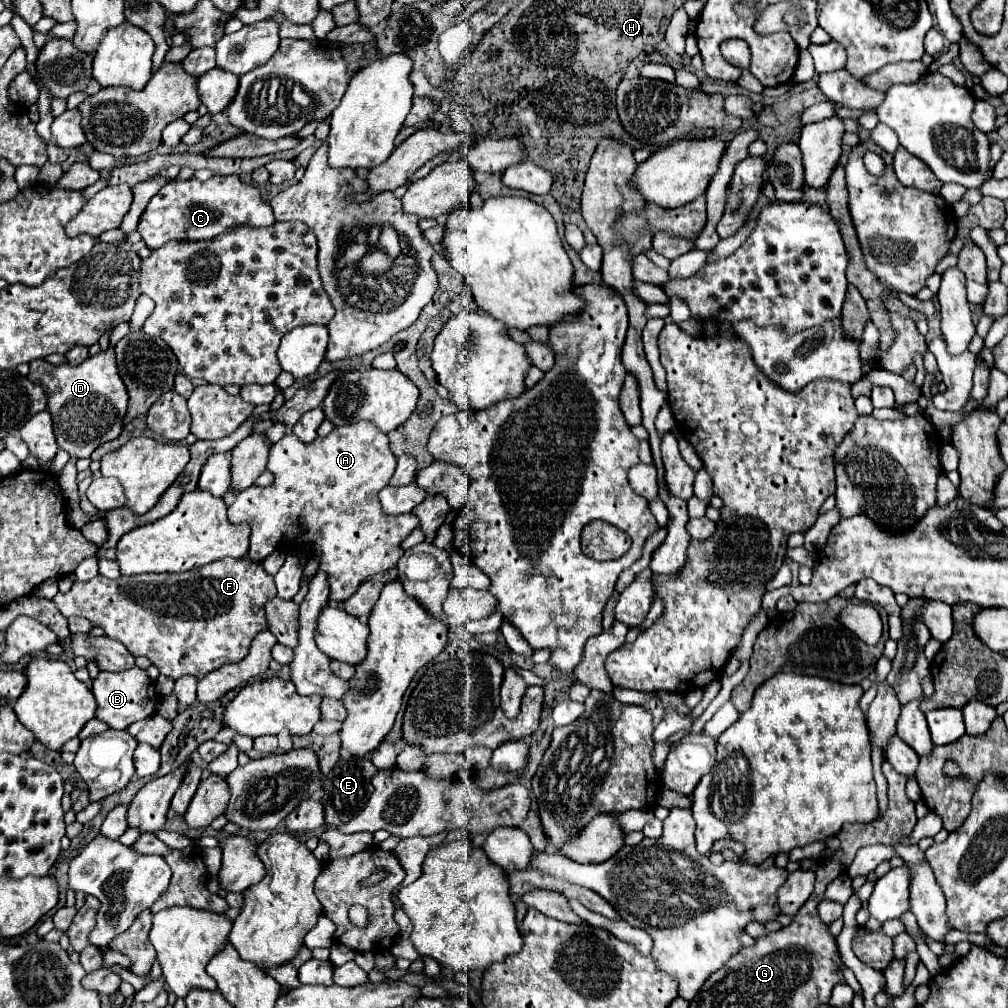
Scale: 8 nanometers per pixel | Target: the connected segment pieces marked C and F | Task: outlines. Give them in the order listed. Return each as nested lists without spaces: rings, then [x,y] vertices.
[[[237,174],[231,176],[211,176],[207,182],[199,182],[197,178],[173,182],[161,188],[161,192],[201,192],[201,198],[155,198],[149,200],[145,212],[139,220],[141,240],[149,250],[157,250],[171,240],[179,242],[199,242],[211,240],[235,226],[267,226],[273,224],[273,212],[269,204],[261,198],[259,188],[253,184],[241,182]]]
[[[225,558],[201,568],[193,568],[183,574],[141,574],[141,576],[119,576],[109,580],[95,576],[89,582],[73,582],[73,588],[65,594],[57,594],[53,600],[63,616],[83,616],[93,626],[105,630],[107,638],[119,640],[133,656],[145,656],[163,676],[173,680],[191,674],[203,678],[223,664],[239,662],[249,652],[249,644],[257,632],[267,628],[265,602],[277,596],[273,576],[263,566],[253,564],[247,558]]]

